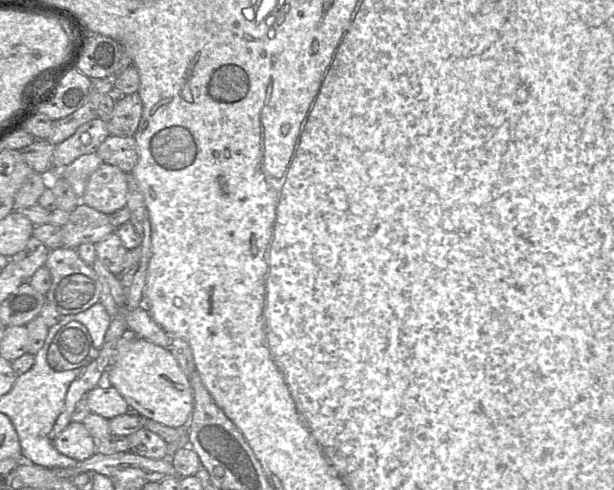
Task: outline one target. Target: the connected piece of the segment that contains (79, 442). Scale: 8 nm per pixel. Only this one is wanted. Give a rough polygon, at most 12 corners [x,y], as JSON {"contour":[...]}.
{"contour":[[70,422],[52,443],[77,461],[96,453],[82,422]]}

